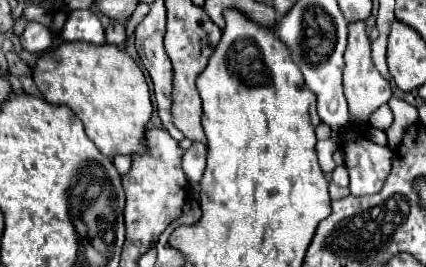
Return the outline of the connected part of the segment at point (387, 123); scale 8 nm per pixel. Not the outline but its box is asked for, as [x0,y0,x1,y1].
[369,104,394,131]

